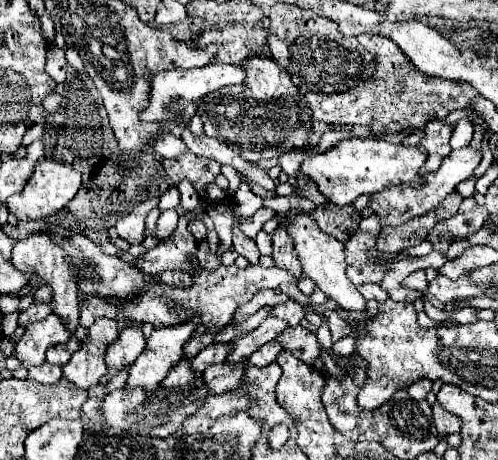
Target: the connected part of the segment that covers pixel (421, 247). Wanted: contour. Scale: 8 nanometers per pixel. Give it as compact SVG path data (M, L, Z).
M424 241L424 242L421 242L420 244L412 246L412 248L401 250L395 256L408 255L413 257L421 257L421 256L428 255L432 251L433 251L433 246L431 245L431 243Z

